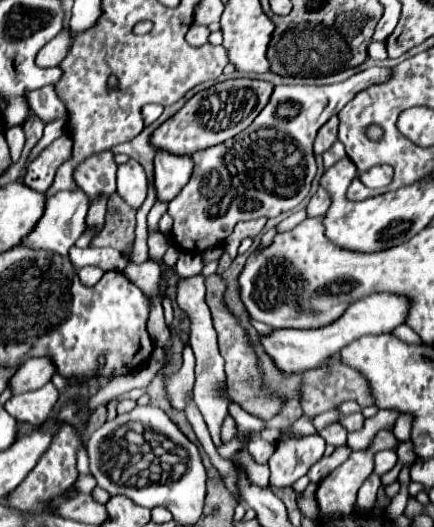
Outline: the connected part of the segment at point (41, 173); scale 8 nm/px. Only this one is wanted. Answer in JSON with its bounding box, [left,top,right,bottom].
[25,134,73,192]

